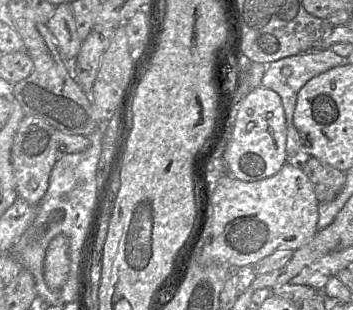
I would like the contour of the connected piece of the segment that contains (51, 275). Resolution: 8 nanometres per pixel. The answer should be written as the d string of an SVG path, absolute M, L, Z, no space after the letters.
M65 234L56 235L48 244L44 260L44 280L50 290L60 290L70 271L70 241Z

